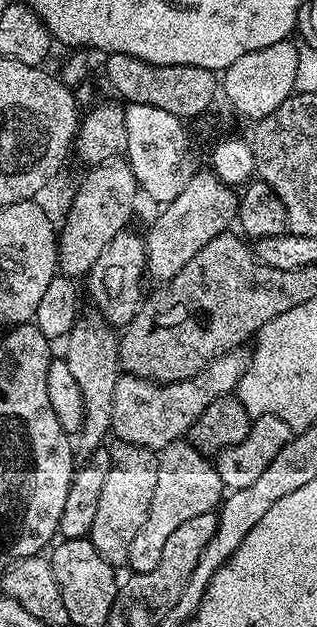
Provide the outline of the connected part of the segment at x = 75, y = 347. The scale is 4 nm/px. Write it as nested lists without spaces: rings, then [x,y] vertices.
[[[77,317],[72,331],[66,336],[68,354],[66,361],[70,364],[70,372],[78,388],[82,388],[84,401],[84,427],[78,435],[78,446],[91,452],[101,449],[104,437],[109,437],[112,428],[112,413],[114,412],[114,384],[118,384],[121,376],[120,344],[118,334],[108,322],[99,317]]]

